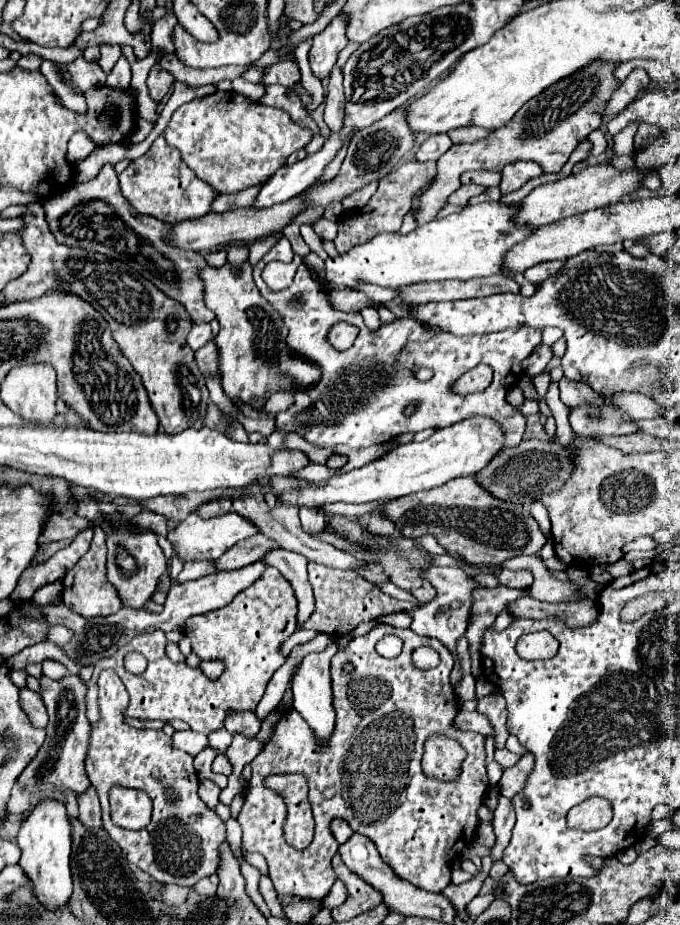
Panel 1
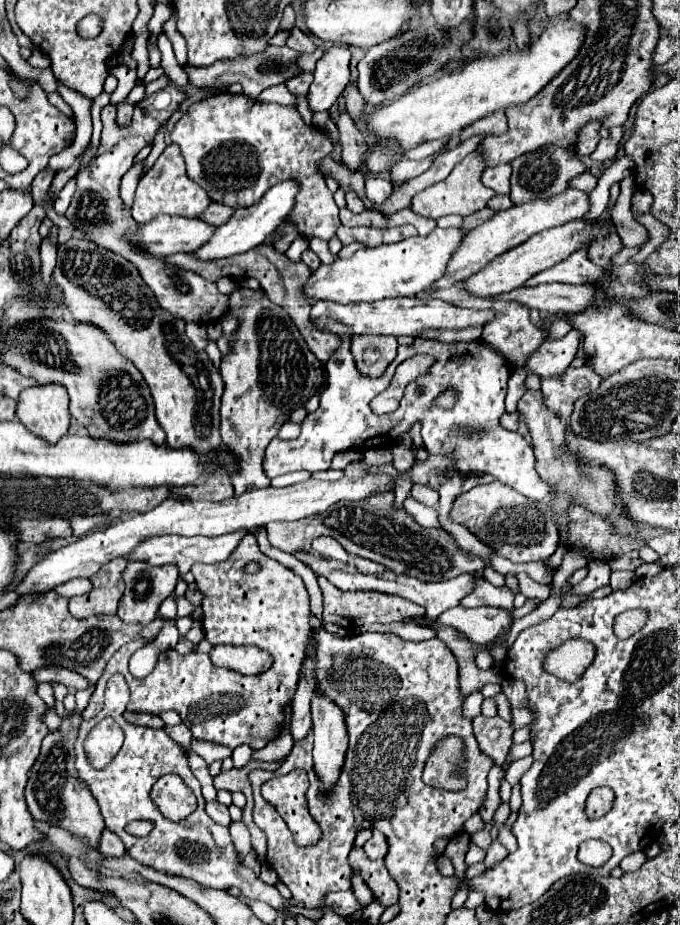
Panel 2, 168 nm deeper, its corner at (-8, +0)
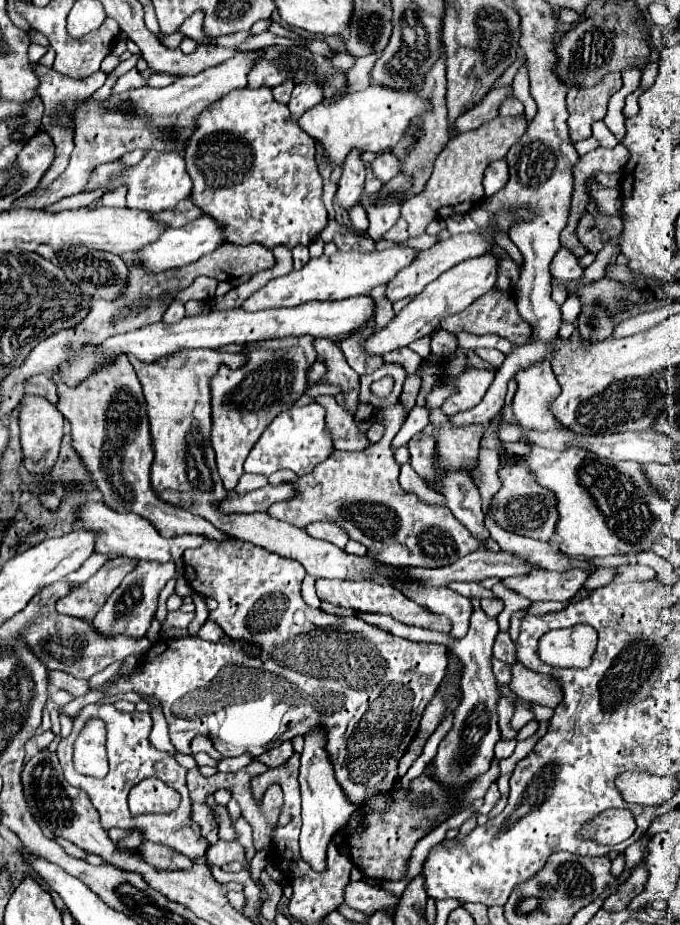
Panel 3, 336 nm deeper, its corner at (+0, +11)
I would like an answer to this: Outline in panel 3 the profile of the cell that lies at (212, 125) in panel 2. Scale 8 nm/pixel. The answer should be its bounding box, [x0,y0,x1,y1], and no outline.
[184,88,328,248]

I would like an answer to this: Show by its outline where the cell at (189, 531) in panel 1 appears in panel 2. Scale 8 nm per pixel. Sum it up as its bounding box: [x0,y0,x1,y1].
[124,531,246,573]

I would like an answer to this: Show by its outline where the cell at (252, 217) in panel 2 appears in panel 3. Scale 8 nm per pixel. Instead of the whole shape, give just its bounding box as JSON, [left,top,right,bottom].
[132,214,224,272]

